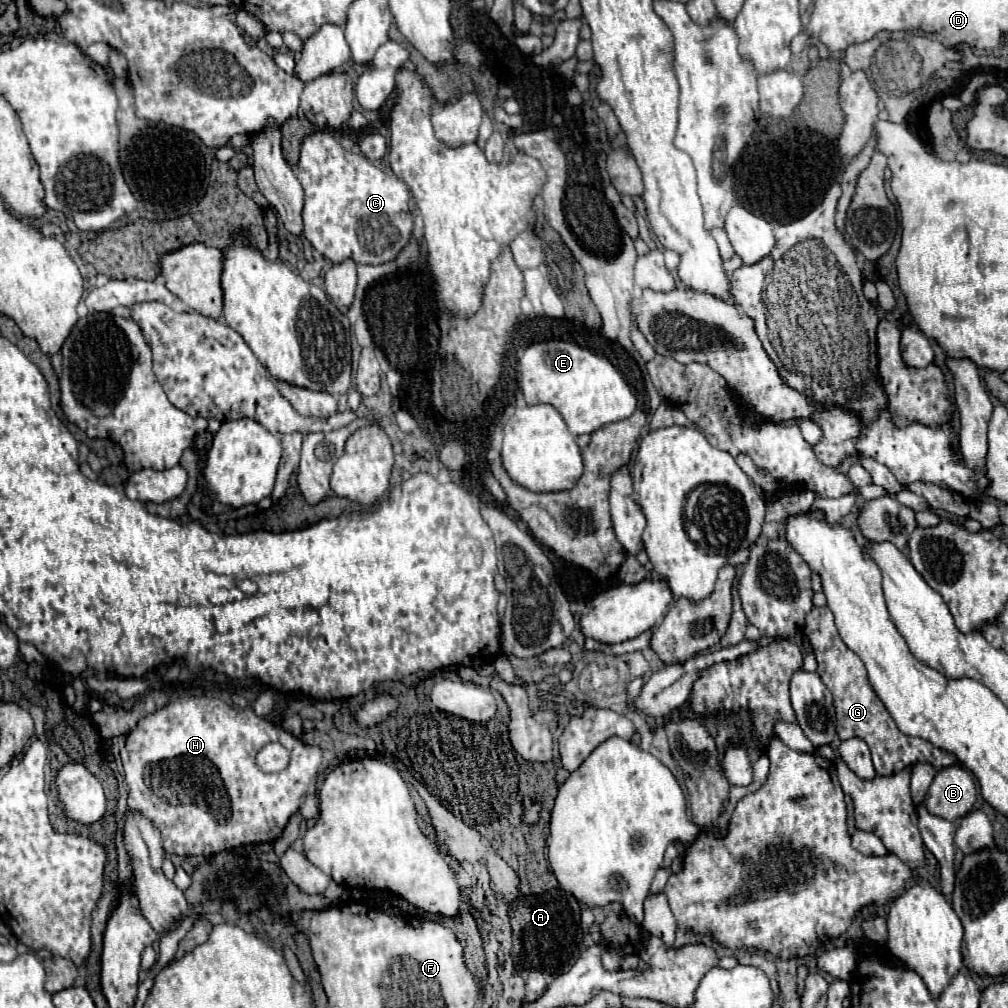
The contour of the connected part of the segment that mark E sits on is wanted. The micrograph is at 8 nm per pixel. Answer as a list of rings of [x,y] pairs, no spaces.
[[[549,340],[531,344],[519,358],[519,368],[525,402],[529,406],[551,404],[563,416],[573,436],[591,434],[605,424],[629,418],[637,408],[637,398],[617,368],[607,358],[573,341]]]

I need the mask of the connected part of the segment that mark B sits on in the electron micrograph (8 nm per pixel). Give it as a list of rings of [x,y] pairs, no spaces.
[[[947,766],[937,772],[923,806],[949,822],[971,812],[977,798],[973,774],[963,766]]]

